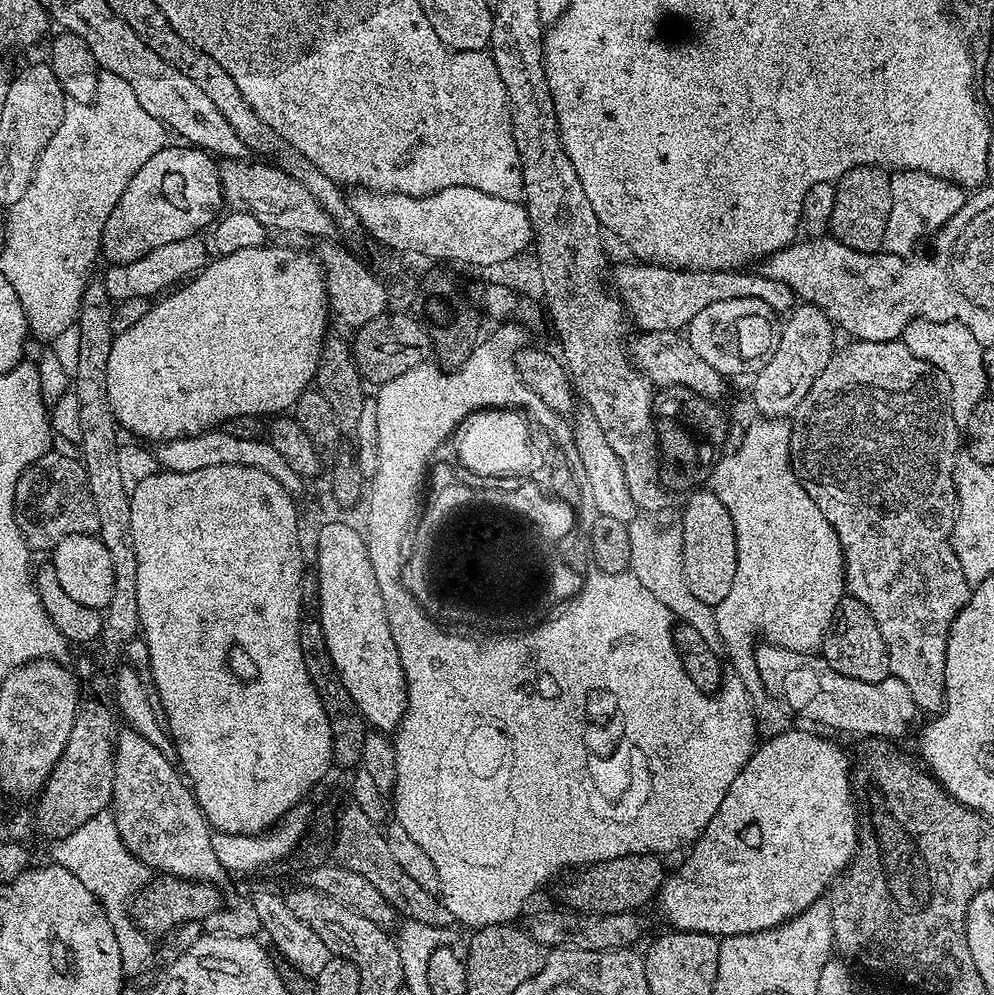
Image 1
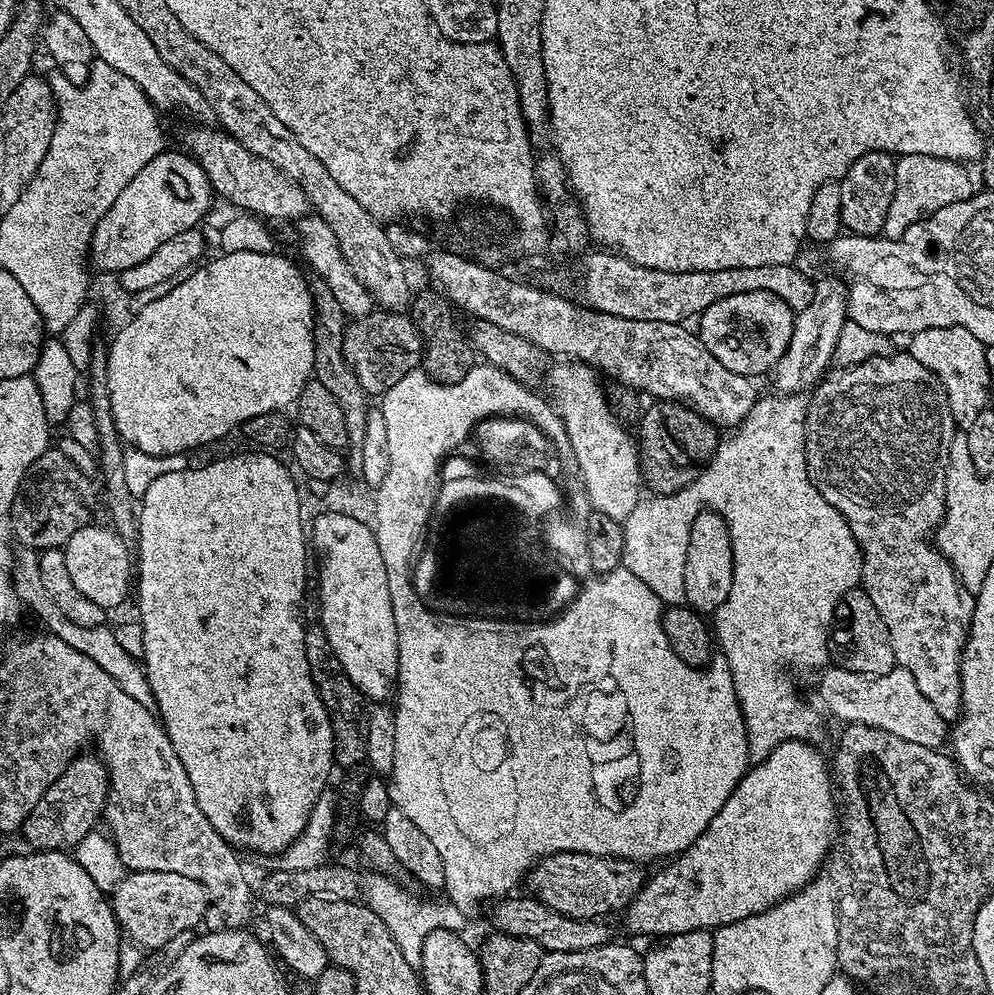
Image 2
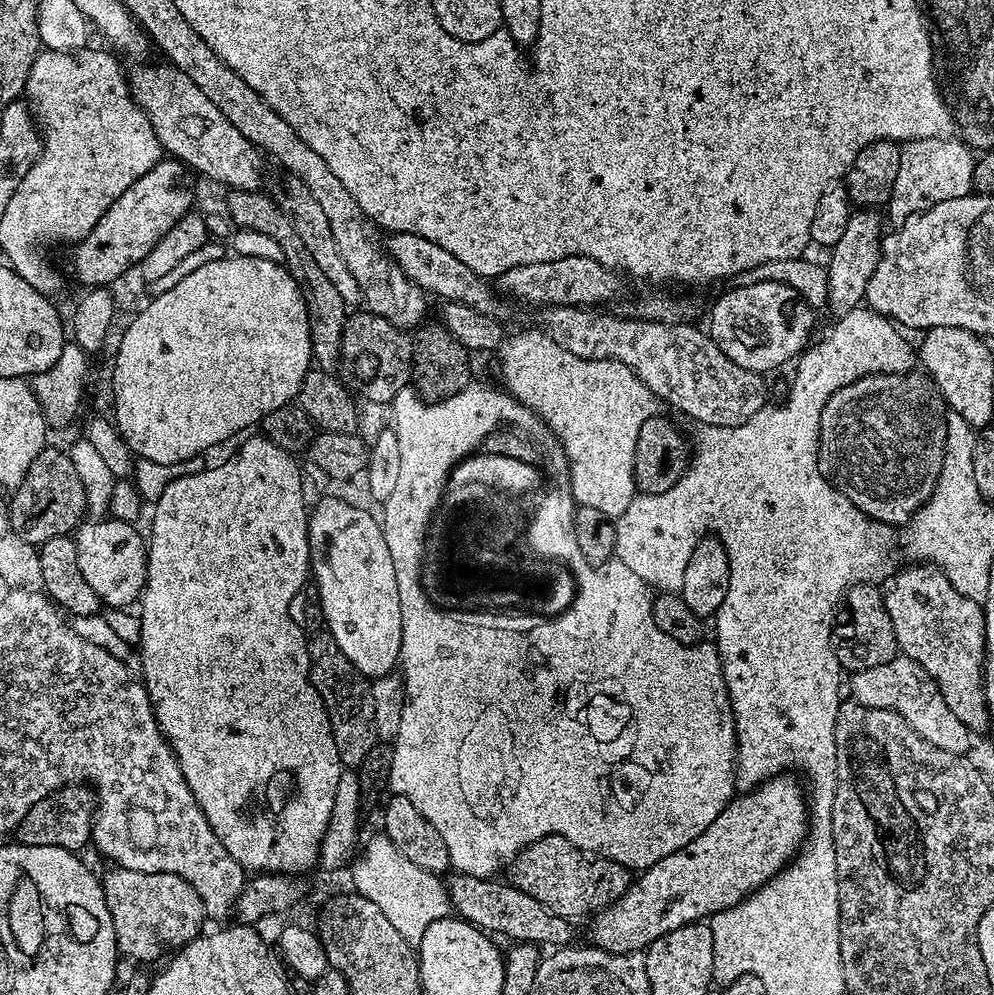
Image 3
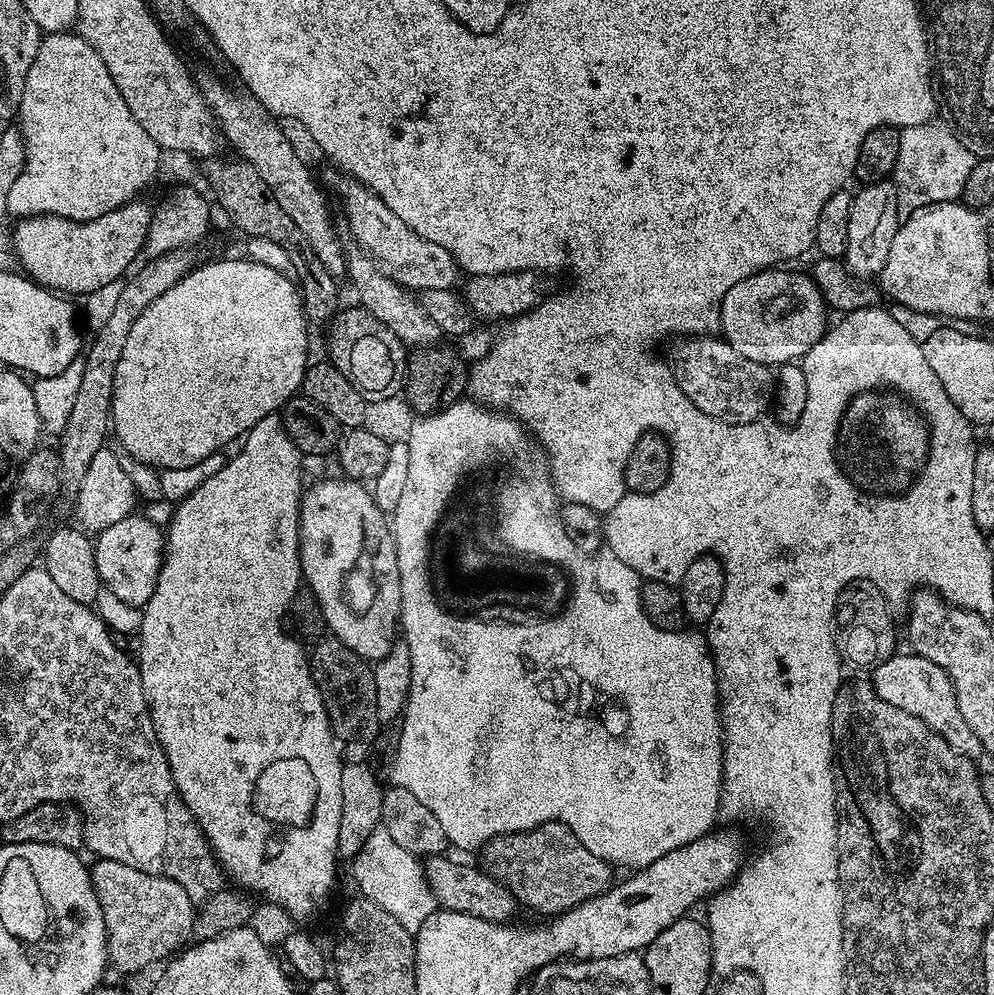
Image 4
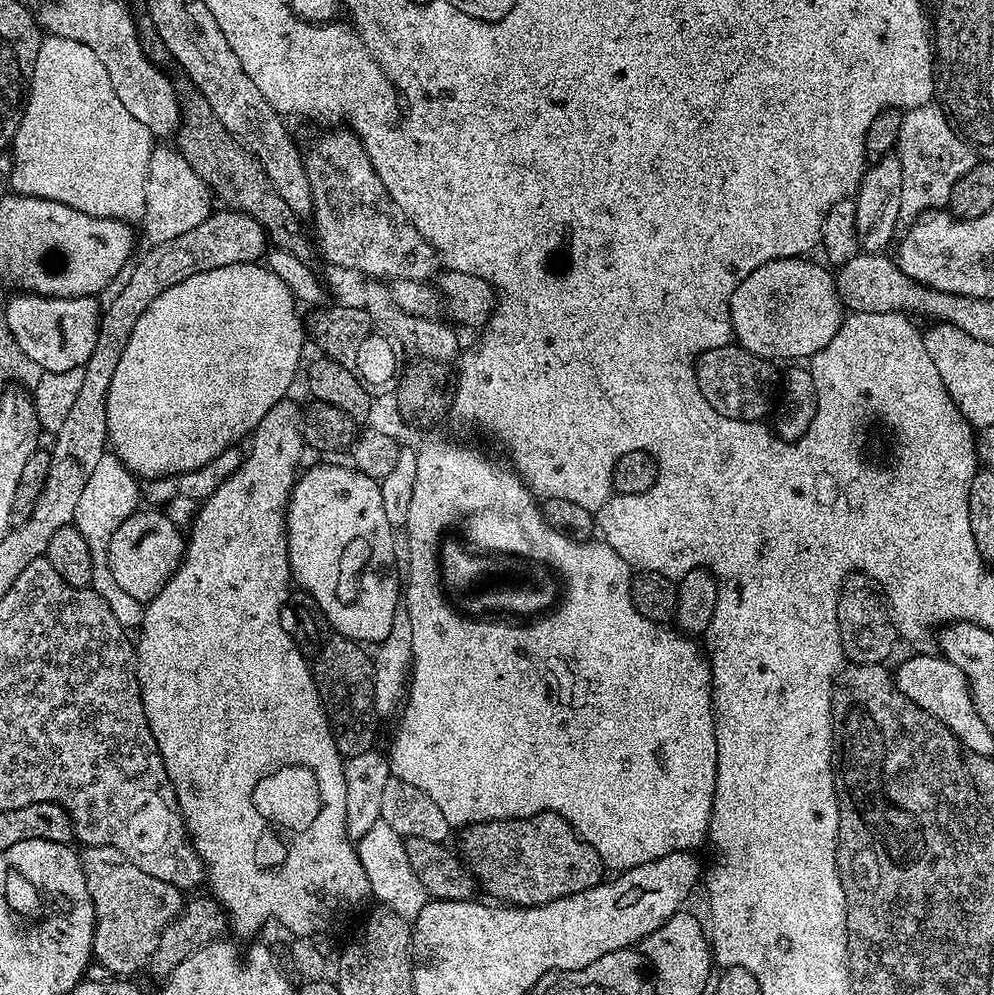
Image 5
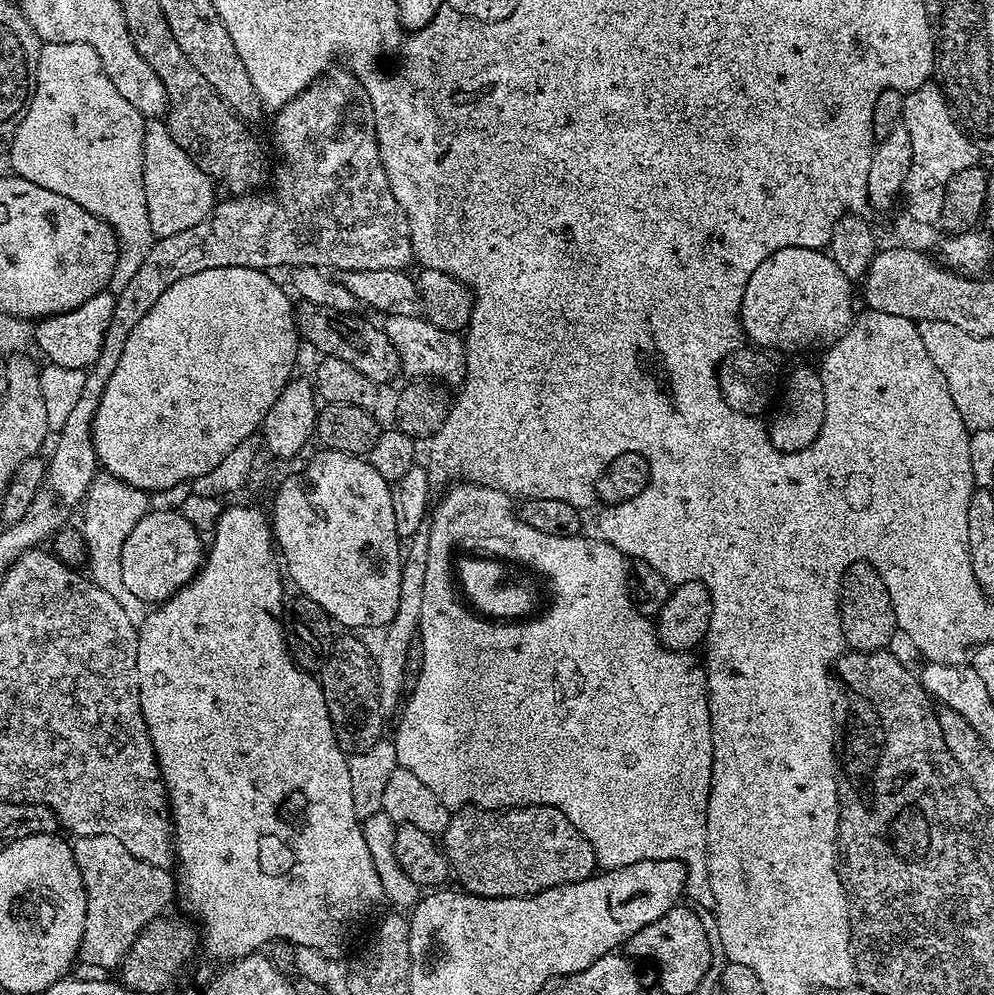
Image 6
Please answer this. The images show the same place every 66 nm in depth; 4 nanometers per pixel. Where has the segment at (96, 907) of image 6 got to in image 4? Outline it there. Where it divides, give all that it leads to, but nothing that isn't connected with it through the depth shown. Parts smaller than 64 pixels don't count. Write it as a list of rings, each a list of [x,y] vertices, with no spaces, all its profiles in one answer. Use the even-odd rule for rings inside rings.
[[[97,859],[95,863],[90,868],[92,889],[98,894],[98,906],[102,906],[108,963],[113,969],[140,972],[175,953],[185,943],[184,936],[185,940],[191,937],[194,902],[178,882],[134,870],[126,862]]]

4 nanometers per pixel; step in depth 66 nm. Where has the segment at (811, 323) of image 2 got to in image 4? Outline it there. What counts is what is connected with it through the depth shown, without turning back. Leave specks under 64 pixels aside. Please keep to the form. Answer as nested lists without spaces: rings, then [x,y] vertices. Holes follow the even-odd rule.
[[[891,179],[876,180],[872,184],[864,184],[861,189],[852,197],[842,263],[853,276],[872,278],[886,266],[886,258],[890,258],[890,242],[894,242],[894,234],[902,223],[902,214],[898,210],[896,185]]]

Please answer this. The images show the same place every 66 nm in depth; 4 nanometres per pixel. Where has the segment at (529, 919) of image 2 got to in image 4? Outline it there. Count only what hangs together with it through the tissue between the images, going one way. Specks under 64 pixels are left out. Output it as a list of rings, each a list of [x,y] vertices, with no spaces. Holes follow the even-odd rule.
[[[448,854],[427,857],[423,861],[426,882],[441,909],[449,912],[470,914],[474,918],[489,920],[495,924],[507,924],[515,921],[518,905],[514,894],[506,886],[498,883],[493,876],[479,867],[471,868],[460,860],[451,860]]]

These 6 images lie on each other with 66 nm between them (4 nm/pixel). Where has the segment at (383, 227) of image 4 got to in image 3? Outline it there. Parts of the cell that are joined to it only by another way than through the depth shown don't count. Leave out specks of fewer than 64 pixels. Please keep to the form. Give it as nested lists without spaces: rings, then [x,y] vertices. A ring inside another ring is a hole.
[[[394,232],[387,238],[386,251],[392,261],[406,274],[406,278],[410,278],[410,282],[414,282],[429,297],[440,296],[441,301],[462,302],[487,316],[497,311],[498,296],[493,285],[485,277],[470,270],[466,262],[458,262],[458,258],[450,254],[450,250],[442,250],[442,246],[423,240],[421,236],[415,236],[411,232]]]

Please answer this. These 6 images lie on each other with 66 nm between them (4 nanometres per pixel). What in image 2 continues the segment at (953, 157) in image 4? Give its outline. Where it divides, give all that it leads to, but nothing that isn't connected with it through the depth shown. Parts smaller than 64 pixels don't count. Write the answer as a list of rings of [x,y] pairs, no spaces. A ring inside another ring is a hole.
[[[933,156],[899,157],[896,162],[894,202],[890,202],[890,214],[886,214],[883,235],[887,239],[898,240],[914,222],[942,210],[944,206],[969,200],[974,195],[974,187],[964,168],[967,167],[963,163]]]

